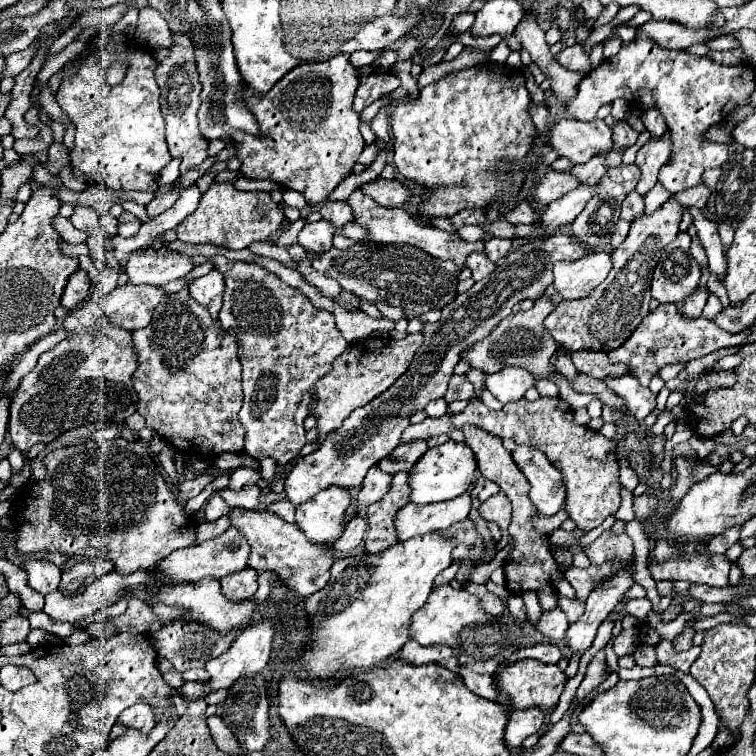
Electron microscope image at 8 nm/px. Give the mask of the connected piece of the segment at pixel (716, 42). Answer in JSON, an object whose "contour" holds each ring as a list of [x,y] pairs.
{"contour":[[[722,36],[722,38],[712,38],[706,42],[706,46],[710,50],[732,50],[732,48],[738,48],[738,42],[730,36]]]}

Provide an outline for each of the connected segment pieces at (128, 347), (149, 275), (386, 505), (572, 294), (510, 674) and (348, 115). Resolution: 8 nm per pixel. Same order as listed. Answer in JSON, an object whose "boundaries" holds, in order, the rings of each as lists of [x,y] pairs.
{"boundaries":[[[[108,322],[100,324],[94,334],[62,340],[52,350],[44,352],[36,368],[20,380],[10,400],[8,432],[25,458],[21,472],[13,473],[10,479],[10,482],[14,480],[14,487],[21,488],[29,482],[32,471],[28,450],[36,442],[52,442],[62,432],[90,422],[124,422],[134,414],[138,400],[132,388],[132,374],[136,366],[138,356],[132,348],[130,332]]],[[[138,250],[126,262],[124,272],[130,278],[130,284],[152,284],[164,286],[170,280],[184,278],[196,264],[188,256],[168,254],[168,258],[148,256],[144,250]]],[[[400,472],[392,476],[392,490],[380,500],[368,506],[366,520],[368,520],[368,534],[364,540],[364,546],[368,552],[382,552],[396,544],[396,532],[392,518],[398,508],[402,508],[408,502],[408,474]]],[[[590,252],[588,256],[576,262],[556,262],[554,266],[554,288],[564,300],[578,300],[588,294],[604,278],[612,268],[612,260],[608,252]]],[[[532,658],[518,660],[518,662],[510,664],[510,666],[506,666],[498,674],[500,690],[510,694],[514,708],[536,706],[540,710],[554,710],[558,706],[558,698],[560,698],[560,694],[564,690],[566,680],[568,680],[568,676],[560,670],[558,664],[544,664],[544,662],[536,662]]],[[[338,54],[328,62],[294,66],[260,98],[242,84],[240,96],[258,120],[260,138],[236,134],[236,158],[242,162],[240,172],[246,178],[266,178],[298,190],[312,206],[324,202],[352,172],[364,150],[360,114],[352,110],[356,88],[358,78],[356,68],[350,64],[350,54]]]]}

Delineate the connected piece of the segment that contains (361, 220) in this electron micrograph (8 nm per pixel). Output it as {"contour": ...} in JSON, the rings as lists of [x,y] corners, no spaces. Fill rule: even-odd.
{"contour":[[[356,190],[354,194],[350,194],[348,204],[352,206],[354,224],[366,228],[366,240],[376,242],[376,244],[398,244],[398,242],[412,244],[412,246],[428,252],[428,254],[434,256],[434,258],[456,262],[459,268],[457,276],[460,274],[464,262],[466,262],[466,256],[472,254],[472,252],[480,252],[480,250],[484,248],[484,242],[482,242],[482,240],[480,240],[480,242],[474,242],[474,244],[464,242],[456,232],[444,232],[444,230],[434,228],[434,226],[430,226],[430,224],[422,224],[422,222],[414,220],[412,214],[408,214],[408,212],[402,210],[402,208],[382,208],[382,206],[378,206],[372,198],[364,196],[360,190]],[[370,228],[380,228],[380,230],[370,230]]]}

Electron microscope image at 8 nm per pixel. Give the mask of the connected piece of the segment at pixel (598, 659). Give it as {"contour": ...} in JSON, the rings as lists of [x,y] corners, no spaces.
{"contour":[[[602,650],[592,658],[592,662],[590,662],[590,666],[586,670],[586,676],[584,676],[584,680],[582,680],[580,688],[578,688],[578,694],[574,698],[574,704],[584,702],[586,696],[608,676],[608,672],[604,672],[604,666],[606,666],[606,656],[604,656],[604,650]]]}

